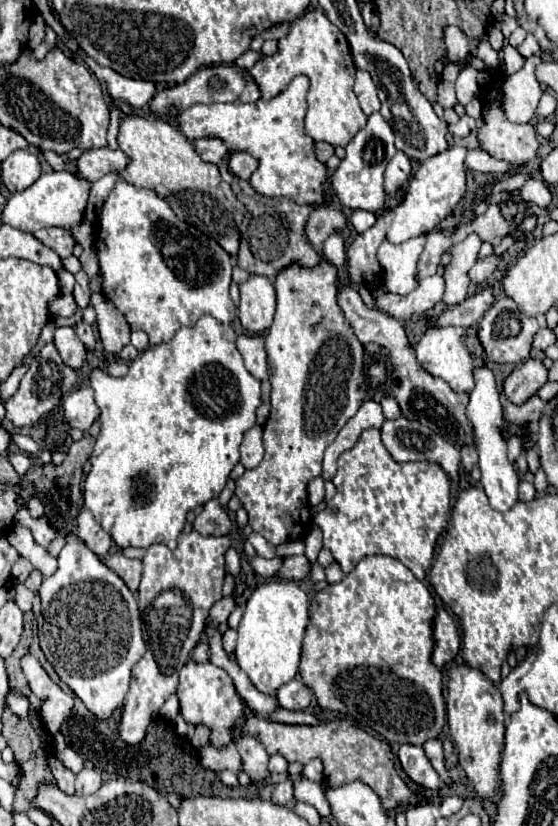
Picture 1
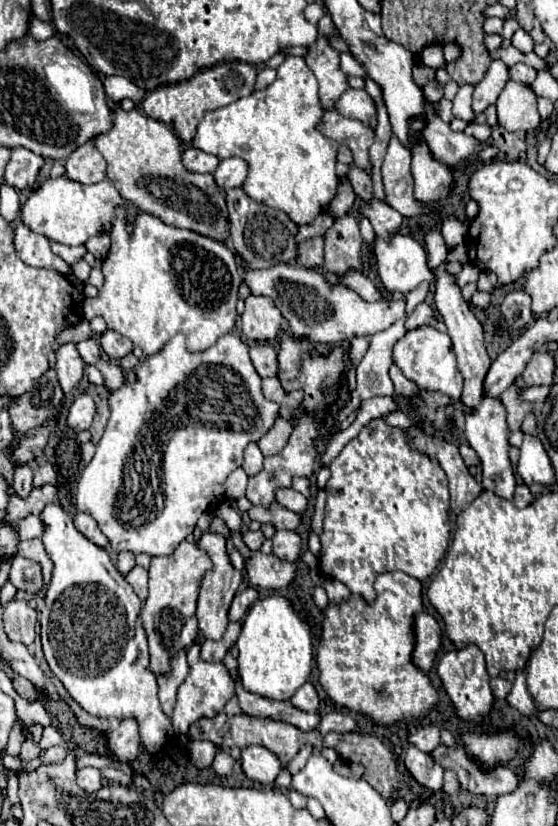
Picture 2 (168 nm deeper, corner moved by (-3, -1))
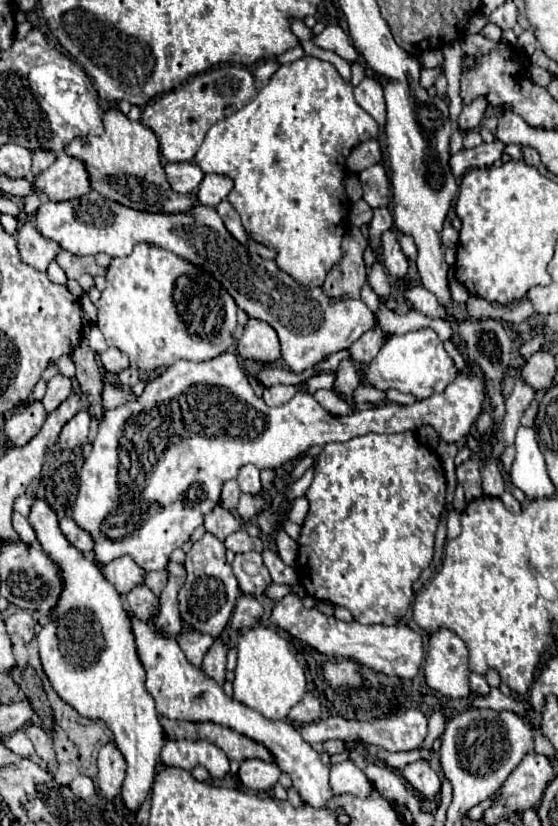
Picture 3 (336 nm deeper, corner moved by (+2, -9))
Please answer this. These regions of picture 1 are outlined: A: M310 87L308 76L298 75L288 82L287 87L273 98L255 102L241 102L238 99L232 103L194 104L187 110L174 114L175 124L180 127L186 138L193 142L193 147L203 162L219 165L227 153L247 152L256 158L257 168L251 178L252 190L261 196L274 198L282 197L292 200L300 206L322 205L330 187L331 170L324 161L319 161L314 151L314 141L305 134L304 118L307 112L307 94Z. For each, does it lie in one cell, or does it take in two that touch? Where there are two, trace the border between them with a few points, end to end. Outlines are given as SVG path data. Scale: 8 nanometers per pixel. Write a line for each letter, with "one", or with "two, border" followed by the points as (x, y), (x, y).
A: two, border (192, 141), (203, 137), (217, 137), (228, 152)

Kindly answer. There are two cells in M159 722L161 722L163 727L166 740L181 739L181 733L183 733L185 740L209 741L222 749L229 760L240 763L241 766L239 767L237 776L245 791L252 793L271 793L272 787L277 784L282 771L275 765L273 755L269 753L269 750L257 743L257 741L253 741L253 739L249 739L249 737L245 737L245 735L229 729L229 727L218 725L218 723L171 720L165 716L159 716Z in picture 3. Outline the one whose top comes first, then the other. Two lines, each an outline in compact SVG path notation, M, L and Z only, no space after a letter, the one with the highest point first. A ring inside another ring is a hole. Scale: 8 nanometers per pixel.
M159 716L159 722L163 727L166 740L181 739L181 733L183 733L185 740L204 740L214 743L225 752L229 760L240 764L244 759L274 762L273 755L263 745L218 723L171 720L165 716Z
M244 759L238 771L241 786L252 793L271 793L282 773L275 762L262 759Z

